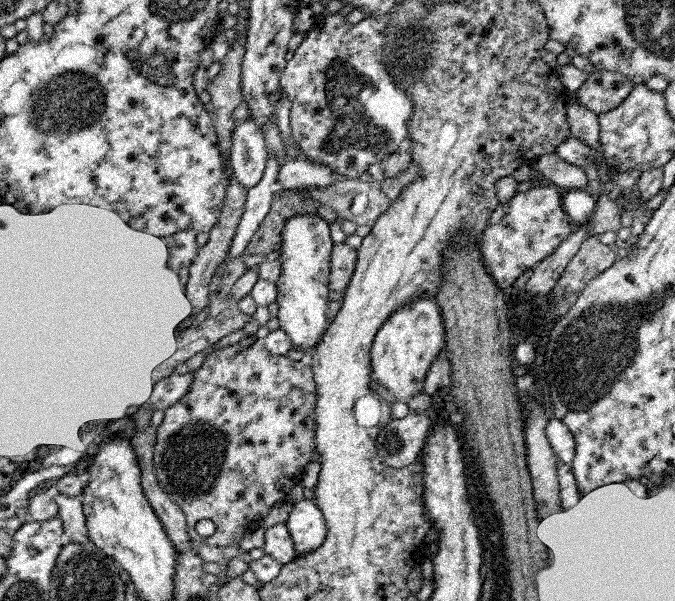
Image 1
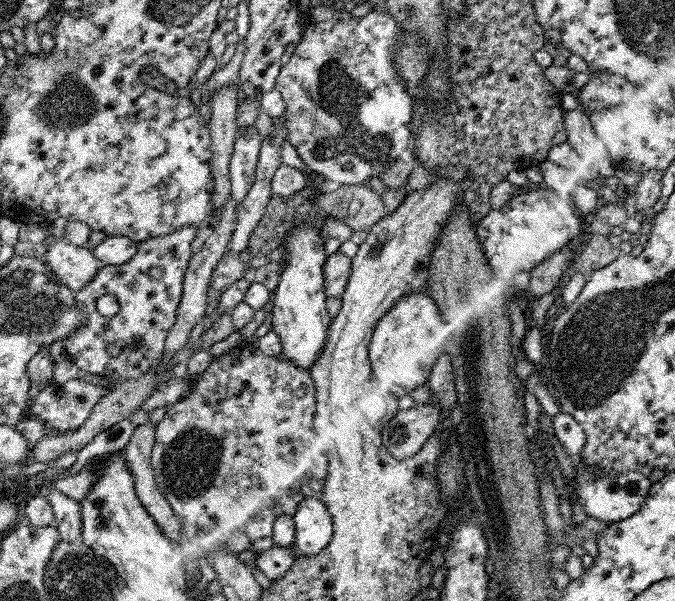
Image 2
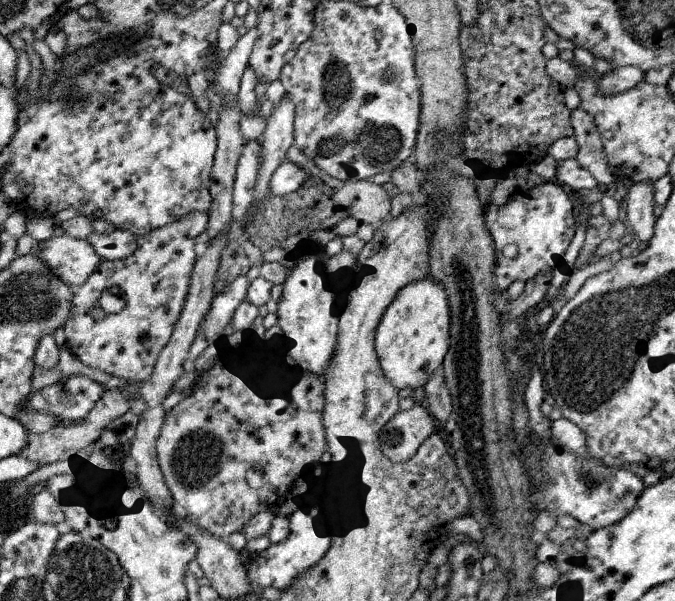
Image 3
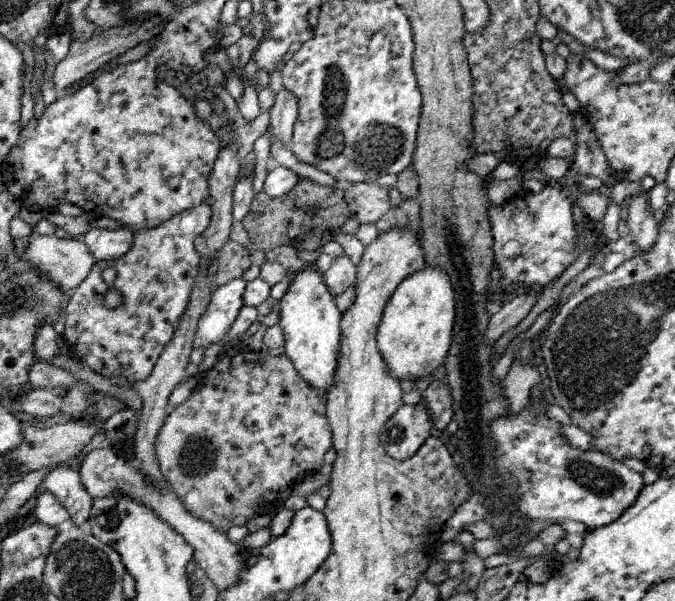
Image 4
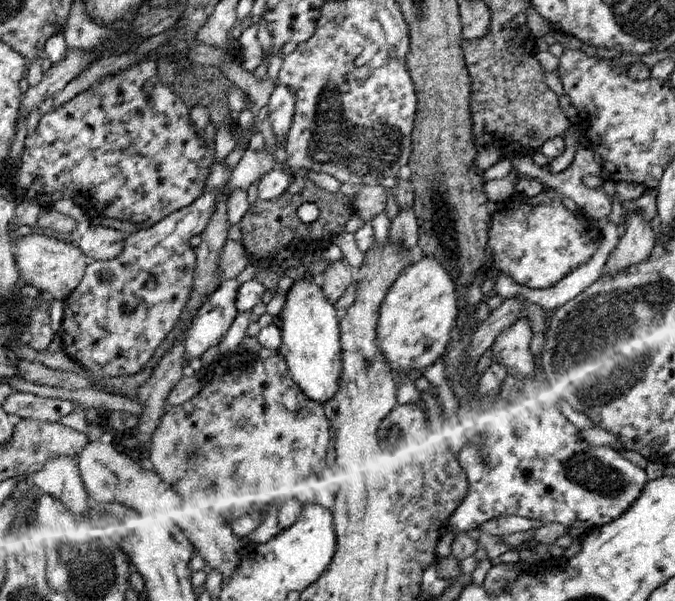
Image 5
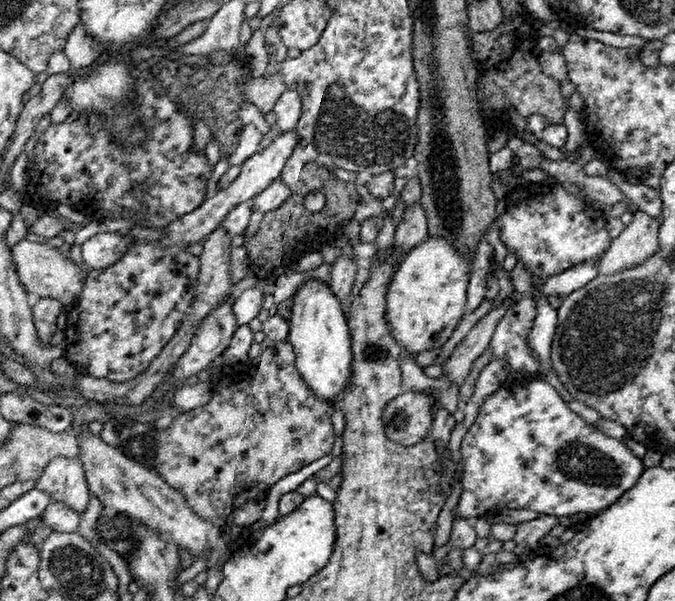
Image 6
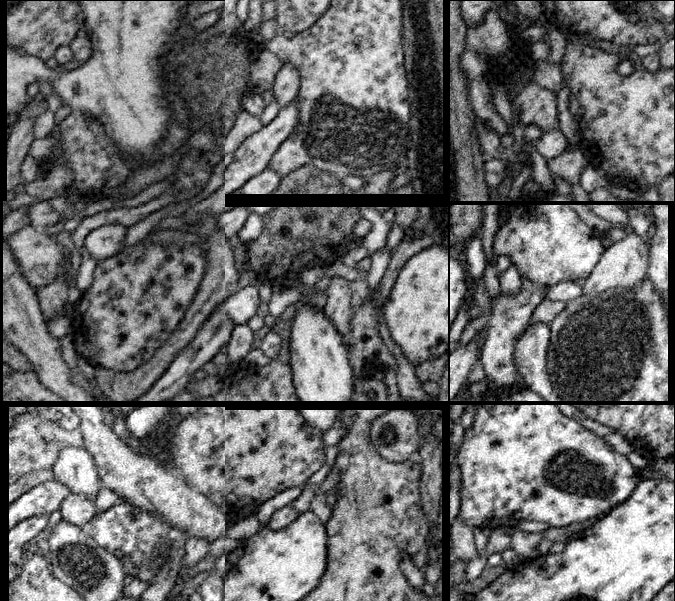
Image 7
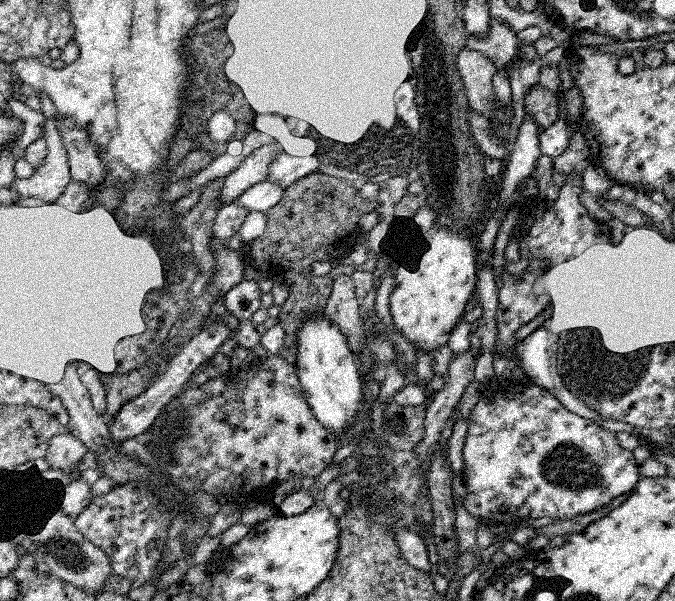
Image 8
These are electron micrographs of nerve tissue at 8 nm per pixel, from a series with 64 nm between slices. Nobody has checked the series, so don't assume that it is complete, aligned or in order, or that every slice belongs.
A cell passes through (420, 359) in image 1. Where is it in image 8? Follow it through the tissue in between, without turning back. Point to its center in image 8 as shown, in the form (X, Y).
(436, 282)

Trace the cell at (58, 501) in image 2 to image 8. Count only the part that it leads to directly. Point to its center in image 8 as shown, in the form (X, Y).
(65, 452)

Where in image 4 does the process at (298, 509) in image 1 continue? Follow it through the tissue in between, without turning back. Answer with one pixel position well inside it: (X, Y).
(288, 561)

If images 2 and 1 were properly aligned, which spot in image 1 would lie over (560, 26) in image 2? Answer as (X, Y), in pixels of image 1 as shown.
(565, 21)

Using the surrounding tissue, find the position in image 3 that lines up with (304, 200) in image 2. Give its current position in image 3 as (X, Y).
(309, 195)

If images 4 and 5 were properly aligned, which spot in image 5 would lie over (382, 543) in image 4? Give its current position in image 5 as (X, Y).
(386, 542)

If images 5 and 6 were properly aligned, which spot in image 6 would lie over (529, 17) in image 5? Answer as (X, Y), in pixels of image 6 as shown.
(535, 7)

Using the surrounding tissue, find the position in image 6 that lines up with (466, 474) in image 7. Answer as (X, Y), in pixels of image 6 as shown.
(470, 462)

